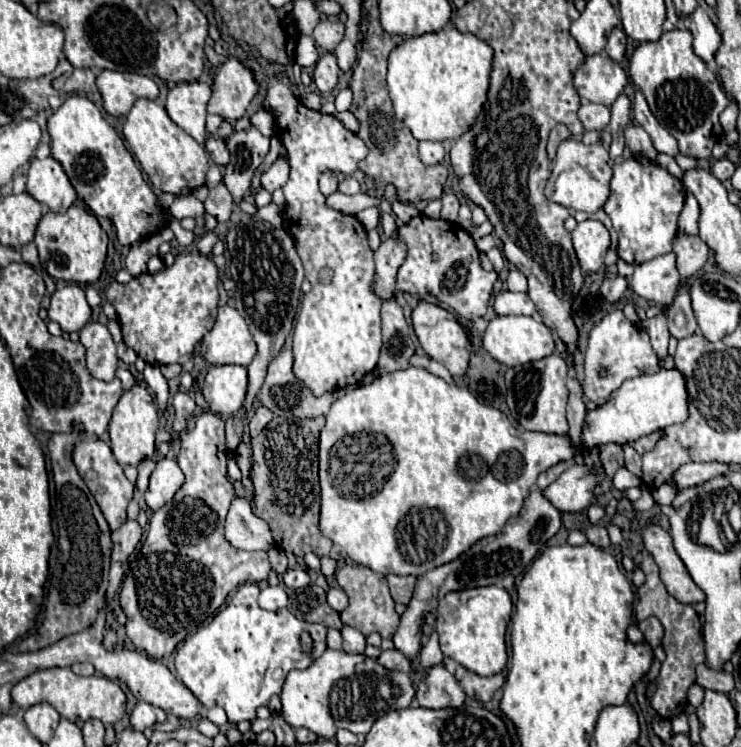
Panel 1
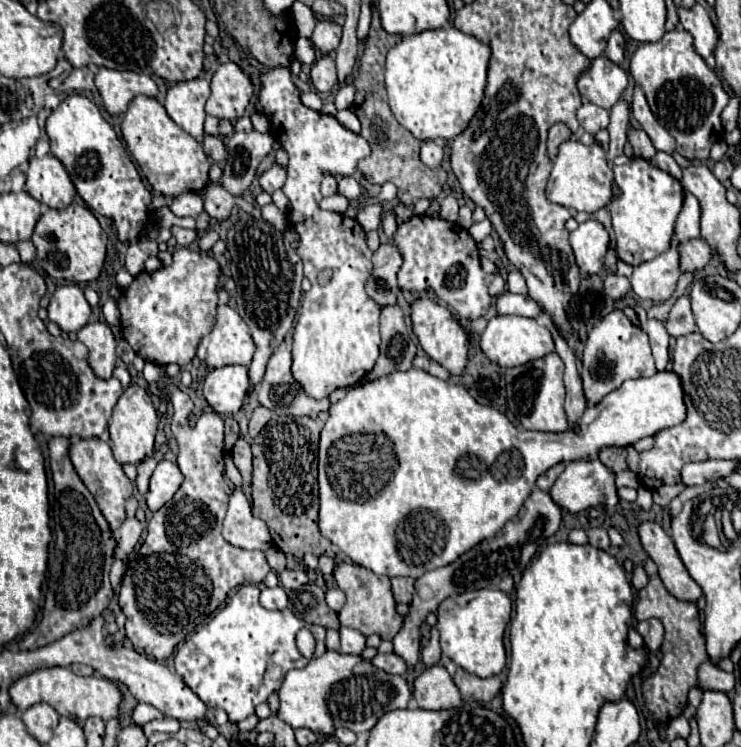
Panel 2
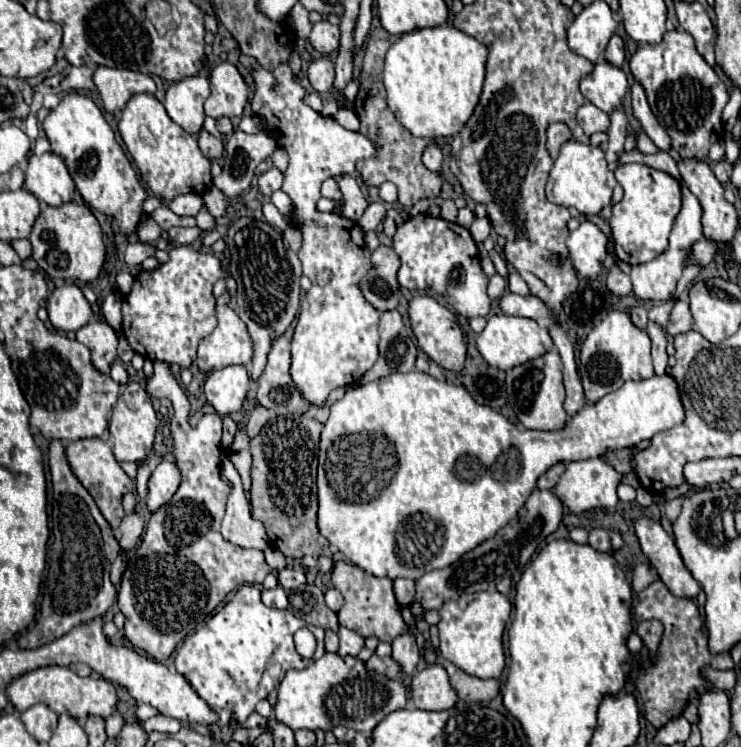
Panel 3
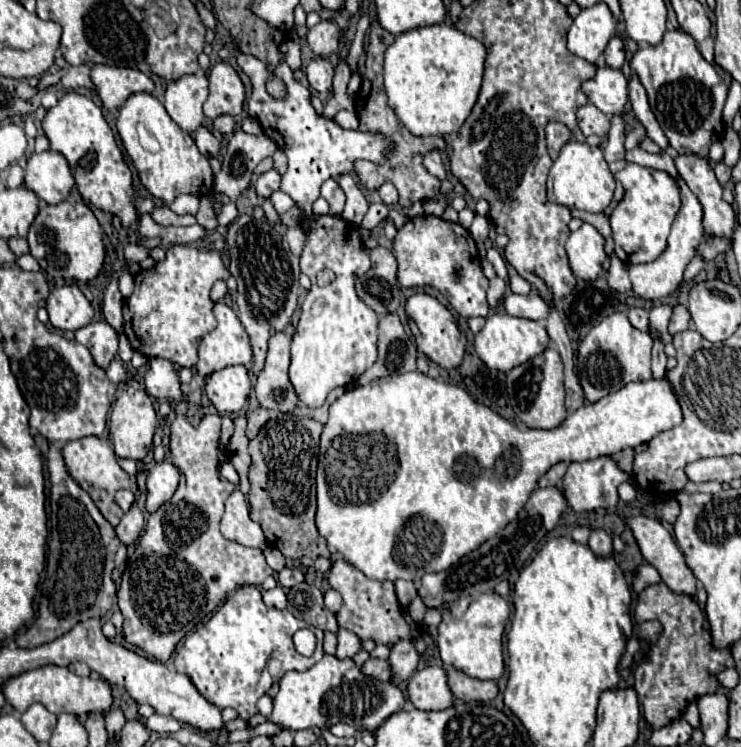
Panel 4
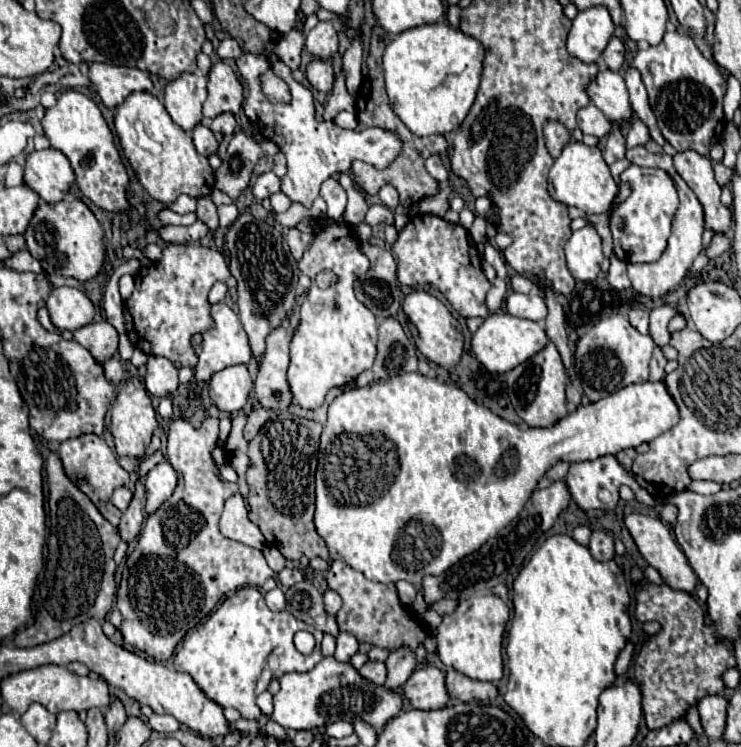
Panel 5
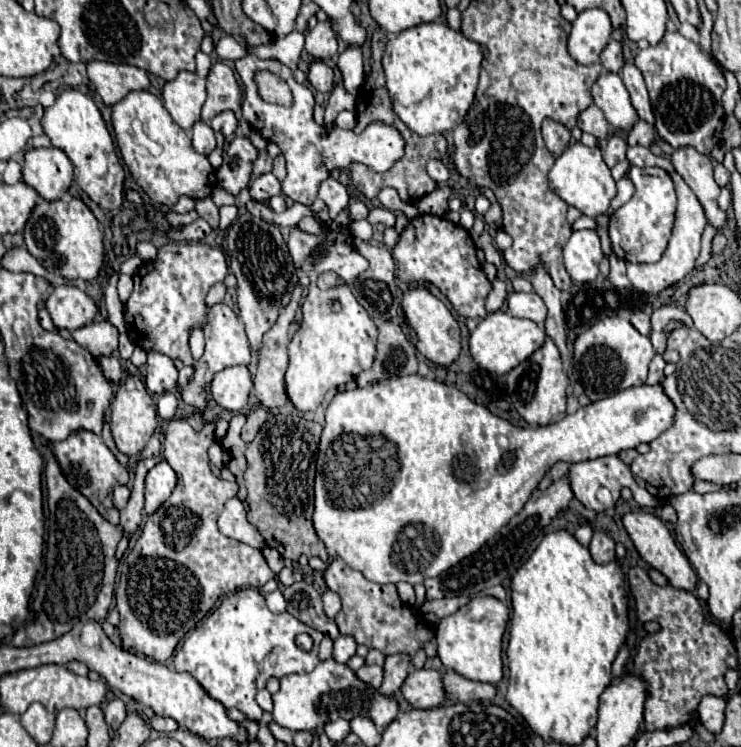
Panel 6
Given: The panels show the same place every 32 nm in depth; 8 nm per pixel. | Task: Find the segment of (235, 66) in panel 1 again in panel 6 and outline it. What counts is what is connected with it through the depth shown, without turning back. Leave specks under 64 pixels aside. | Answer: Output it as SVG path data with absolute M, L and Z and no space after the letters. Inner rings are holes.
M216 62L210 68L210 74L206 80L208 80L208 84L206 84L208 98L202 106L204 122L208 122L210 118L214 118L216 114L220 114L224 110L232 110L232 112L240 110L242 92L240 92L240 86L238 86L230 66L226 66L224 62Z

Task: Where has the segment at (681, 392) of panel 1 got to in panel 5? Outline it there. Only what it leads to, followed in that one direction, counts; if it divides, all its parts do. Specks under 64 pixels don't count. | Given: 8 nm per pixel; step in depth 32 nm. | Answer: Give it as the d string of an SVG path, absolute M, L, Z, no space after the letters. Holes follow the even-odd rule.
M420 372L400 374L394 378L382 378L378 382L372 382L364 388L344 390L328 408L328 422L322 430L320 440L320 452L318 452L318 470L316 470L316 514L314 524L318 534L326 540L328 546L332 546L346 564L350 564L354 570L360 570L368 580L376 582L398 582L408 580L412 584L418 584L426 574L442 574L450 566L454 566L460 558L466 554L472 554L478 550L488 538L498 534L504 526L508 526L522 506L528 502L532 490L536 488L538 480L560 460L564 462L584 462L594 460L606 454L616 454L626 448L638 448L644 442L654 440L658 434L670 430L678 424L678 406L674 398L670 398L670 392L666 390L666 384L660 382L642 382L642 384L630 384L622 390L594 402L588 406L580 406L576 412L570 412L570 416L564 416L556 426L552 428L529 427L525 423L514 424L496 416L486 406L476 404L468 394L464 394L460 388L452 384L442 384L432 378L422 376Z

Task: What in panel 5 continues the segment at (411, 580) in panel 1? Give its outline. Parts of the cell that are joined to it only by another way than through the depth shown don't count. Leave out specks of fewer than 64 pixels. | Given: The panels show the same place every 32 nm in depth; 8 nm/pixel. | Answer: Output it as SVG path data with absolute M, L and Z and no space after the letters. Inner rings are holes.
M402 580L402 582L396 584L396 590L398 590L398 598L400 598L400 602L402 602L404 606L410 606L410 604L414 602L414 598L416 598L416 588L414 588L414 584Z

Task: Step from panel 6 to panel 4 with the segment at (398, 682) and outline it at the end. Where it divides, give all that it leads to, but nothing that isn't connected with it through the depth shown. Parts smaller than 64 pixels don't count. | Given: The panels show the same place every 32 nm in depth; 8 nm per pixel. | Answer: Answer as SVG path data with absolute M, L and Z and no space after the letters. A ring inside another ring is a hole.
M402 638L392 646L390 652L390 664L392 664L392 672L394 672L394 682L404 682L408 680L418 666L418 652L416 646L410 638Z

